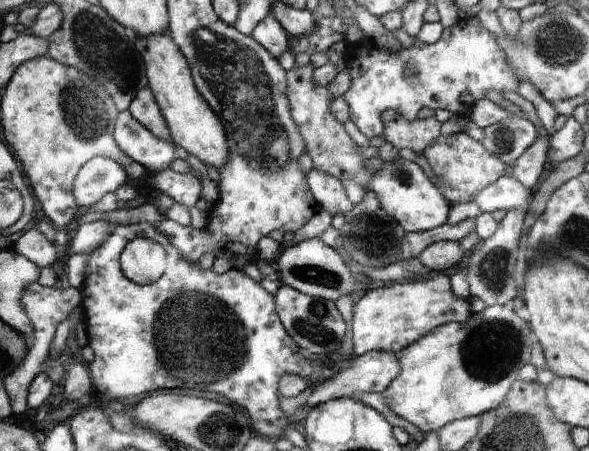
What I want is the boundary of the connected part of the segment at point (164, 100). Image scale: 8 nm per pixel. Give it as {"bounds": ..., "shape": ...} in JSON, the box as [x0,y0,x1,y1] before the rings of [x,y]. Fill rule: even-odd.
{"bounds":[135,34,229,171],"shape":[[[170,34],[137,37],[135,43],[144,58],[148,87],[170,129],[171,141],[199,157],[204,164],[209,163],[205,165],[213,165],[220,171],[229,157],[226,133],[221,121],[196,88],[185,54]]]}

